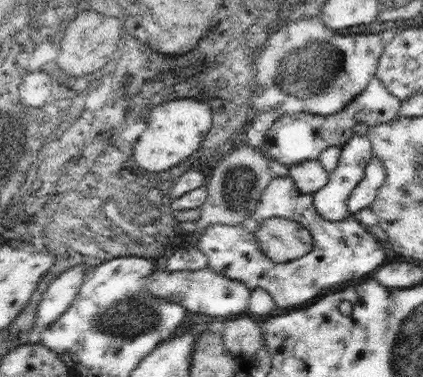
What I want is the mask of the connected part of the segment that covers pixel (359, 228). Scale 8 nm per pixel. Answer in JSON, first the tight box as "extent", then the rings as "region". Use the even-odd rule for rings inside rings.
{"extent":[198,175,386,308],"region":[[[290,175],[274,176],[262,193],[257,209],[247,216],[241,225],[208,225],[198,235],[198,248],[206,255],[209,267],[214,273],[238,280],[250,290],[267,290],[280,308],[294,308],[300,304],[312,304],[306,300],[322,298],[334,290],[345,288],[354,278],[374,274],[386,262],[384,245],[352,216],[331,221],[322,218],[313,203],[313,194],[298,190]],[[272,217],[292,219],[306,227],[313,236],[313,247],[302,258],[274,263],[257,245],[253,236],[262,221]]]}

